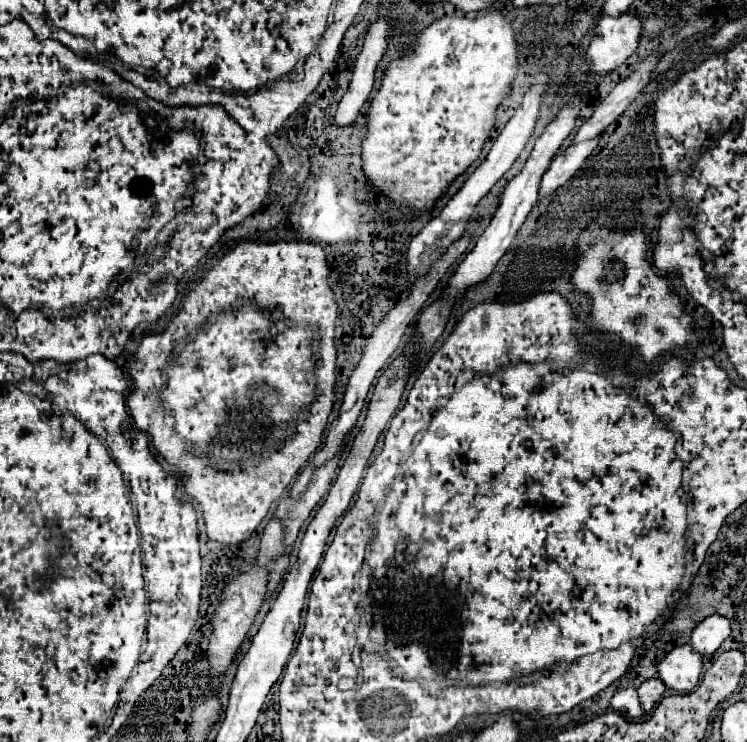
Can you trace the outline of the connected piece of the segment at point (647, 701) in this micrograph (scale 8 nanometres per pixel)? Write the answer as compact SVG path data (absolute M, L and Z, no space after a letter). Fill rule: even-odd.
M649 678L639 686L639 702L643 706L643 712L651 712L657 702L663 698L665 694L665 684L661 682L661 678Z

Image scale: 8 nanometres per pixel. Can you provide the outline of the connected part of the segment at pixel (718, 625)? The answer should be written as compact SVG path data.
M713 614L701 620L691 634L691 646L703 656L711 656L719 650L723 640L731 634L731 622L725 616Z

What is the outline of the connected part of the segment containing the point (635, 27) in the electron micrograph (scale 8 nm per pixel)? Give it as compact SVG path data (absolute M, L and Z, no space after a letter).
M623 14L621 18L601 18L599 26L597 26L597 32L599 36L593 38L591 46L589 46L589 60L593 62L591 70L595 74L605 74L605 72L611 72L615 70L617 66L621 66L637 48L637 42L639 42L639 36L641 36L641 22L637 16L633 14Z

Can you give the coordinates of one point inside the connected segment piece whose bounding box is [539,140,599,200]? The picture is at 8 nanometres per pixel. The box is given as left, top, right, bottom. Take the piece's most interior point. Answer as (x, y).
(564, 165)

